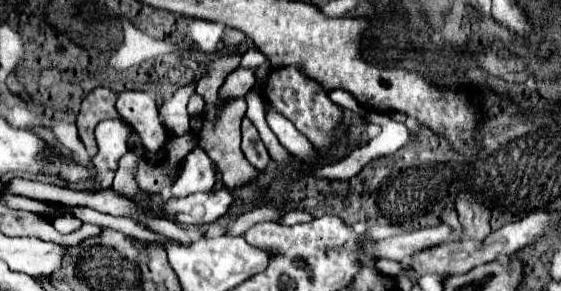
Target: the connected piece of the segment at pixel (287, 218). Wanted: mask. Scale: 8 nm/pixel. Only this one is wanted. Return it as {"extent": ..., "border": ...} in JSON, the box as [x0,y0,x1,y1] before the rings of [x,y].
{"extent":[278,211,315,226],"border":[[[290,211],[284,214],[278,221],[280,225],[284,226],[292,226],[295,224],[310,222],[314,220],[315,218],[312,217],[310,214],[303,212],[303,211]]]}

